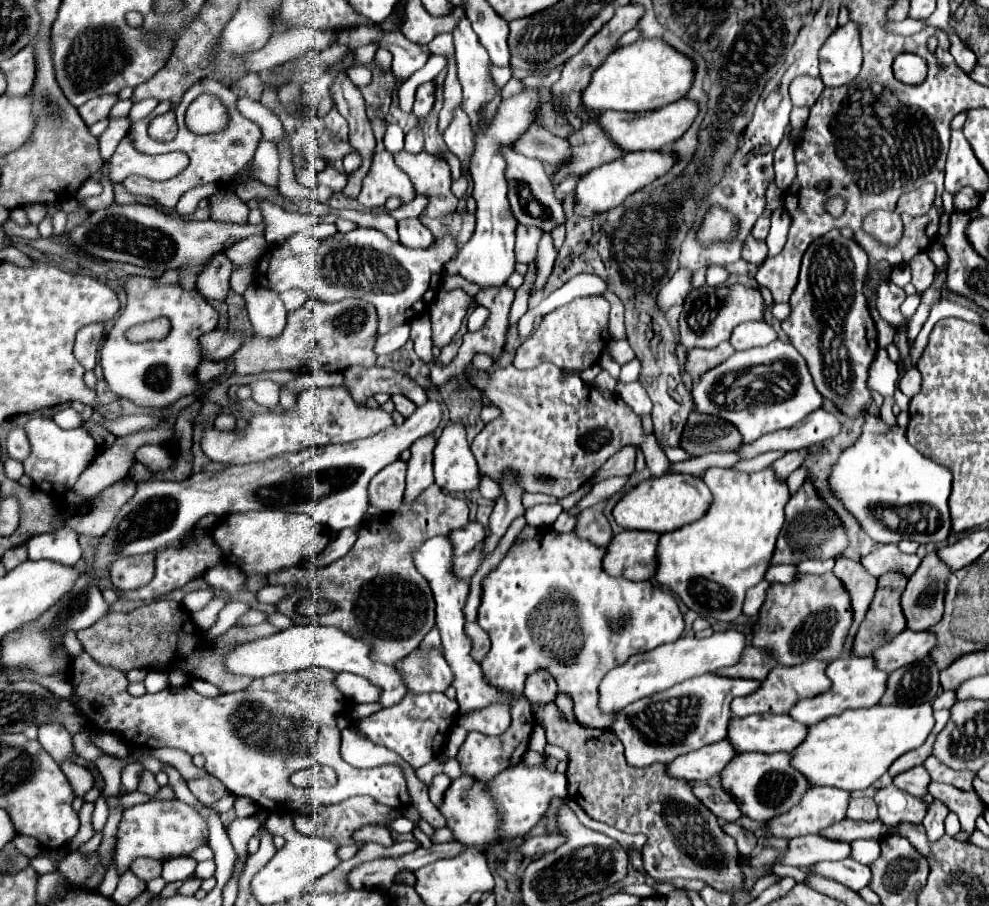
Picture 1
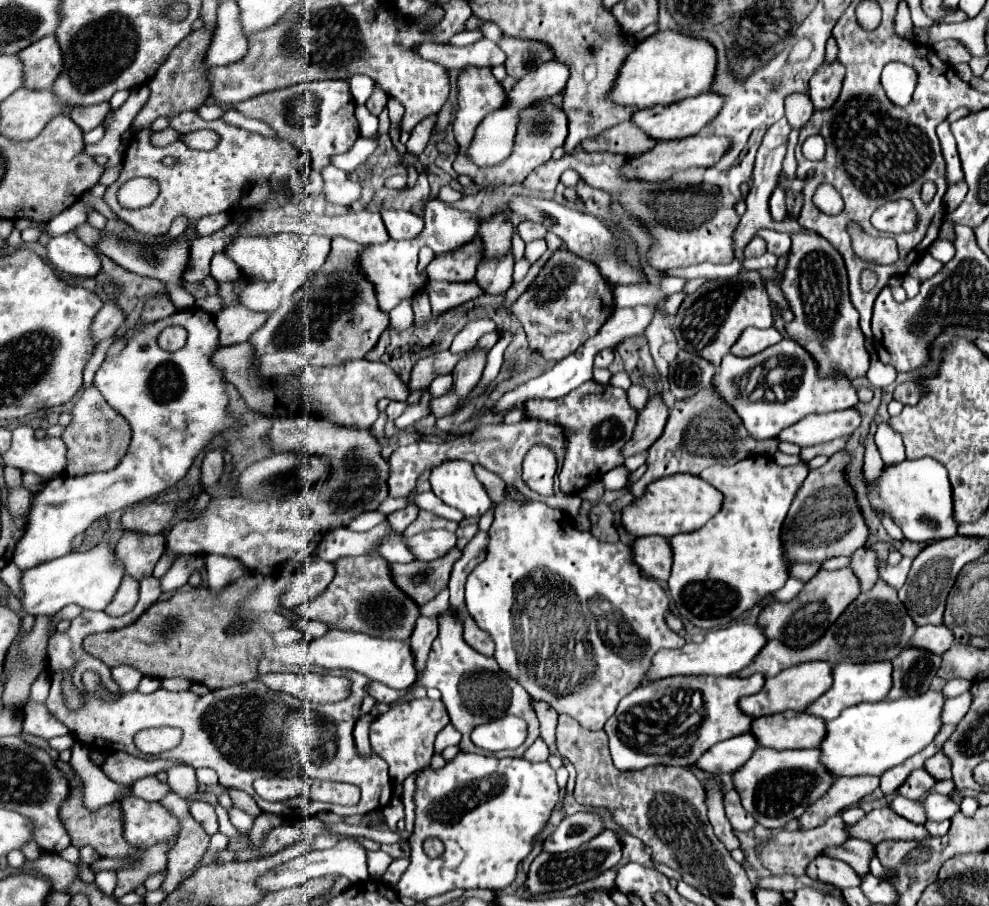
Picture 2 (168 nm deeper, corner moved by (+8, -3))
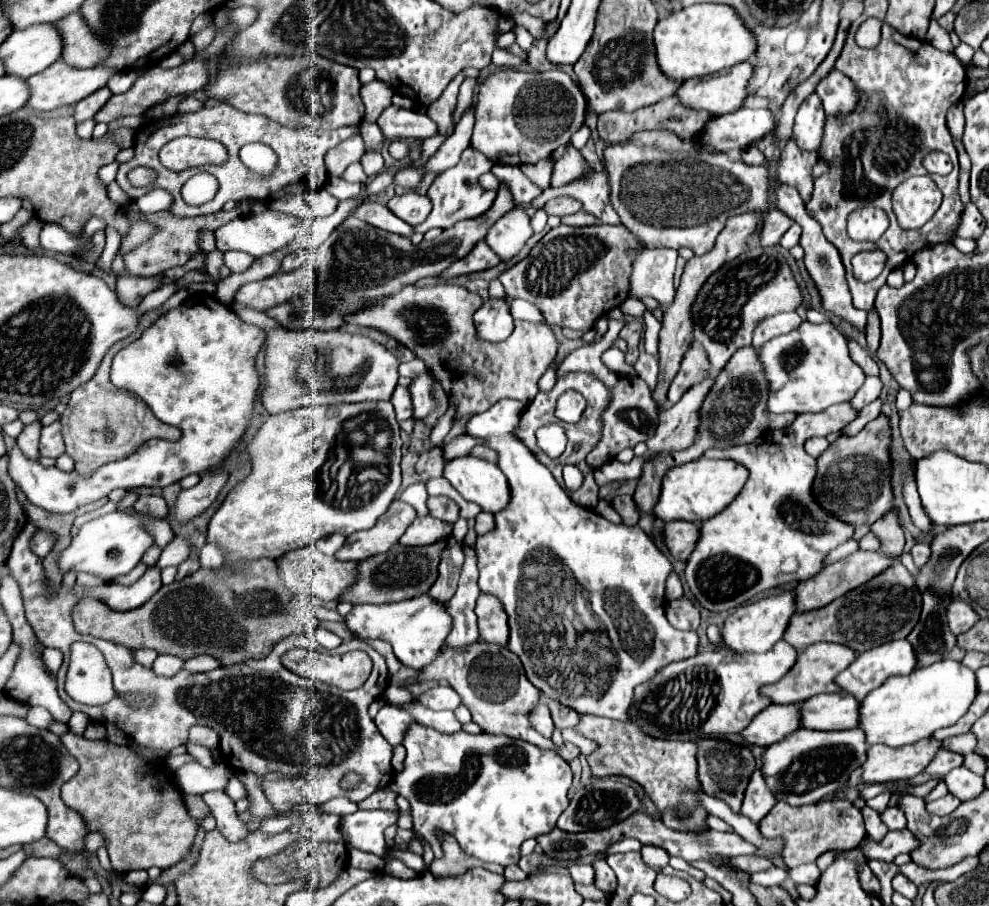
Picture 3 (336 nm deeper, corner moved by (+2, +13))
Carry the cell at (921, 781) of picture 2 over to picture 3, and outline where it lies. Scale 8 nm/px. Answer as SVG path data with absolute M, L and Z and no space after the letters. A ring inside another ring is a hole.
M940 750L934 758L932 758L932 762L926 766L926 774L930 774L930 776L934 776L934 778L942 778L942 776L946 776L946 772L950 772L952 768L956 768L956 766L960 766L962 764L962 756L958 756L958 754L954 754L954 752L946 752L946 750Z

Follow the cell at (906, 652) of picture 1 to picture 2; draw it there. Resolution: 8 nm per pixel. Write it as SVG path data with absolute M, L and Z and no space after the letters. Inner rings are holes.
M946 624L920 626L916 630L916 634L912 636L912 640L910 640L910 646L926 648L934 654L944 654L952 644L954 644L954 634Z

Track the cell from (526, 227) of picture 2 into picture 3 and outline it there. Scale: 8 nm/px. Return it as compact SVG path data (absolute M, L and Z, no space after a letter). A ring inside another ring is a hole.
M554 198L550 202L546 202L544 210L548 216L566 216L566 214L576 214L582 208L580 202L572 200L572 198Z

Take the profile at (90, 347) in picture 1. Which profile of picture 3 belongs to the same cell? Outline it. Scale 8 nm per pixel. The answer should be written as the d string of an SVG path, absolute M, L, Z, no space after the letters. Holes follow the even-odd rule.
M120 276L118 284L116 284L116 296L122 304L126 304L128 308L136 308L140 302L140 294L142 298L156 290L160 284L160 276L154 278L138 278L138 276Z

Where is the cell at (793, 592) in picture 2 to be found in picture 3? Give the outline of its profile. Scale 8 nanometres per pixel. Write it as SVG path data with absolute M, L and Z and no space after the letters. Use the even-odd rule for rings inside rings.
M848 540L848 542L844 542L844 544L840 544L840 546L836 546L832 552L828 552L826 556L826 560L824 560L824 568L826 566L830 566L830 564L834 564L834 562L838 562L840 558L844 558L844 556L848 556L848 554L852 554L852 552L856 552L858 550L858 542L856 540Z

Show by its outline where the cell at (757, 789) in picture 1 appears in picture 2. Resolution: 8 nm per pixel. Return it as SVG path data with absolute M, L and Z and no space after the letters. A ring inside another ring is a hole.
M758 748L742 768L734 774L734 786L740 792L742 806L758 824L766 828L782 828L790 820L798 820L808 804L814 804L834 784L832 776L820 764L820 750L772 750Z

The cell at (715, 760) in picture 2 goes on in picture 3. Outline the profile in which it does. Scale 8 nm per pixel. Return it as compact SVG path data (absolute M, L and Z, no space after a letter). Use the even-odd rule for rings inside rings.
M770 704L766 710L754 716L754 720L740 732L744 746L770 746L790 732L798 730L798 706Z

